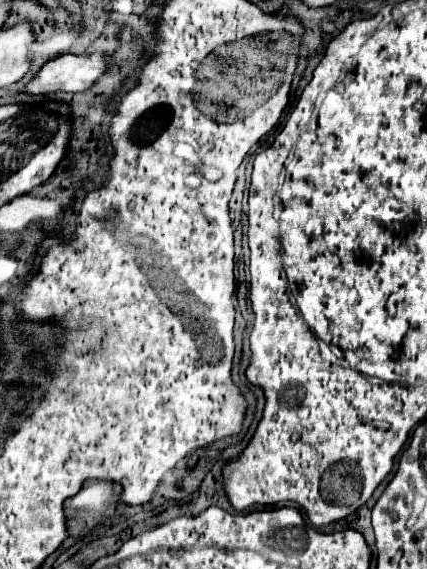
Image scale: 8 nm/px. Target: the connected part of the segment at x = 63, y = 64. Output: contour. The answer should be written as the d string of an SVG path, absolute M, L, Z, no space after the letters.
M92 53L88 57L60 55L42 65L42 69L24 85L26 95L48 95L56 91L86 91L108 69L106 57Z

